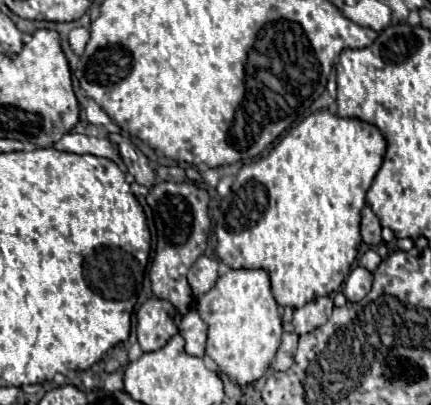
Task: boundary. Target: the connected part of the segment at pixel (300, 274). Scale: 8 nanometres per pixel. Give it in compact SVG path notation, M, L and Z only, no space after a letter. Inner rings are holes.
M317 110L309 114L303 122L299 122L295 128L291 128L279 142L277 146L267 154L267 156L256 158L247 163L243 163L243 168L235 176L235 182L231 182L227 177L221 178L217 185L217 192L221 197L231 192L233 198L223 198L219 206L219 216L215 218L215 234L217 234L217 256L221 262L225 262L229 268L265 268L271 278L271 288L275 294L275 300L279 306L291 306L291 308L301 308L305 302L311 302L313 298L327 296L331 292L337 292L345 280L345 276L351 272L351 266L357 258L359 244L361 244L361 234L359 234L359 224L361 224L361 210L365 206L365 194L379 172L383 164L383 156L387 150L387 142L381 134L381 130L369 122L363 122L359 118L341 118L337 114L331 114L329 110Z

